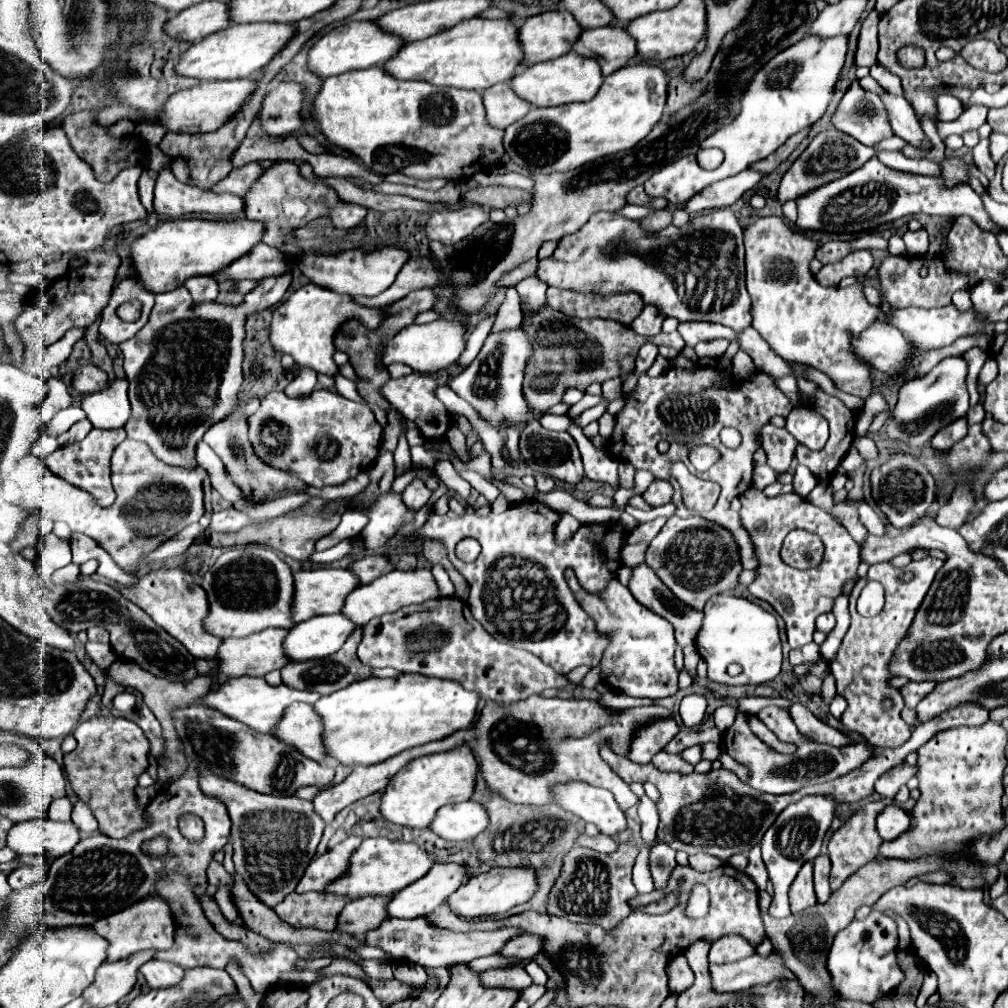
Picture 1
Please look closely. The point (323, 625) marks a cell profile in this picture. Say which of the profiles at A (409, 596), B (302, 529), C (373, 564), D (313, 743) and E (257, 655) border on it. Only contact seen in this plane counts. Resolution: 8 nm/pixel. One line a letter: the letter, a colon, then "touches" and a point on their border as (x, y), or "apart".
A: touches (349, 618)
B: apart
C: apart
D: apart
E: touches (282, 647)

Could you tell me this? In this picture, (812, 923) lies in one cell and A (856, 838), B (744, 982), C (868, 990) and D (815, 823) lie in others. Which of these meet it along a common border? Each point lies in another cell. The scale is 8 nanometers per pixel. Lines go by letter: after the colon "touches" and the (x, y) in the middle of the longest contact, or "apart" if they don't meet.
A: touches (854, 873)
B: touches (784, 964)
C: touches (827, 955)
D: touches (777, 917)

